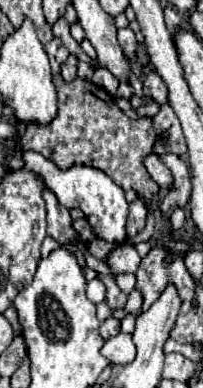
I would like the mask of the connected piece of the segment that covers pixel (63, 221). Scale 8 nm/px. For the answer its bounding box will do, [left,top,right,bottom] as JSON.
[43,187,77,243]

